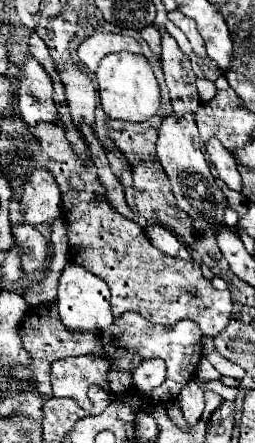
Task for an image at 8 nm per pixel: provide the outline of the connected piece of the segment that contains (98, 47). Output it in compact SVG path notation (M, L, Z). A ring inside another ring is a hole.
M95 32L93 36L85 38L81 46L77 48L79 60L87 66L87 70L95 72L99 66L99 60L111 52L141 52L141 44L127 34L115 34L115 32Z

